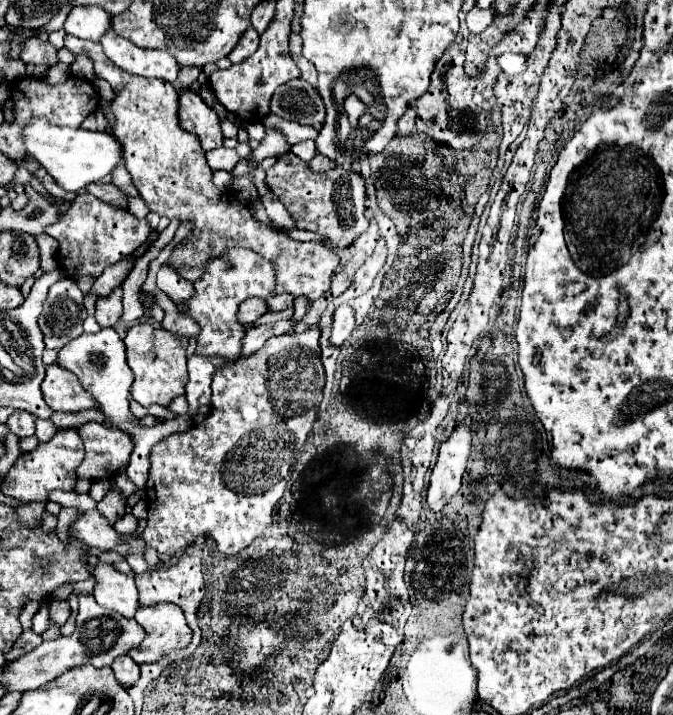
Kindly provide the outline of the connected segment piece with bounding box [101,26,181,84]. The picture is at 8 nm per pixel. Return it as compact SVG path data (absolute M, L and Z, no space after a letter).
M113 26L101 36L105 56L119 68L145 78L159 78L173 84L179 76L179 64L167 50L145 50L119 36Z

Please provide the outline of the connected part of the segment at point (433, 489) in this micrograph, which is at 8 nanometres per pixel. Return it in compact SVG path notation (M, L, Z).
M461 422L453 428L451 436L439 446L439 456L433 466L431 484L427 490L427 502L433 510L441 510L447 504L447 500L453 494L457 494L469 452L471 430Z

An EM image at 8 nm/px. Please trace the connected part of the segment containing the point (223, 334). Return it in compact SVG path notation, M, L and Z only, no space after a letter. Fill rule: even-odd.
M225 250L225 254L221 258L217 258L215 262L207 262L207 266L203 266L205 274L195 282L195 296L189 300L189 306L187 308L181 308L181 312L189 314L191 318L195 318L201 326L201 334L197 338L197 354L203 354L203 356L223 356L223 358L235 358L239 356L241 352L241 340L245 336L245 330L243 326L237 322L237 308L243 300L247 298L269 298L273 296L273 266L271 262L267 262L263 256L251 252L251 250Z

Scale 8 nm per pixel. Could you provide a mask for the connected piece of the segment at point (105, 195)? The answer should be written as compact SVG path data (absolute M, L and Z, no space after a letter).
M91 182L85 186L85 190L97 198L101 198L103 202L115 202L115 206L123 206L127 208L125 204L125 198L121 194L121 190L117 186L113 186L111 182L109 184L101 184L101 182Z

